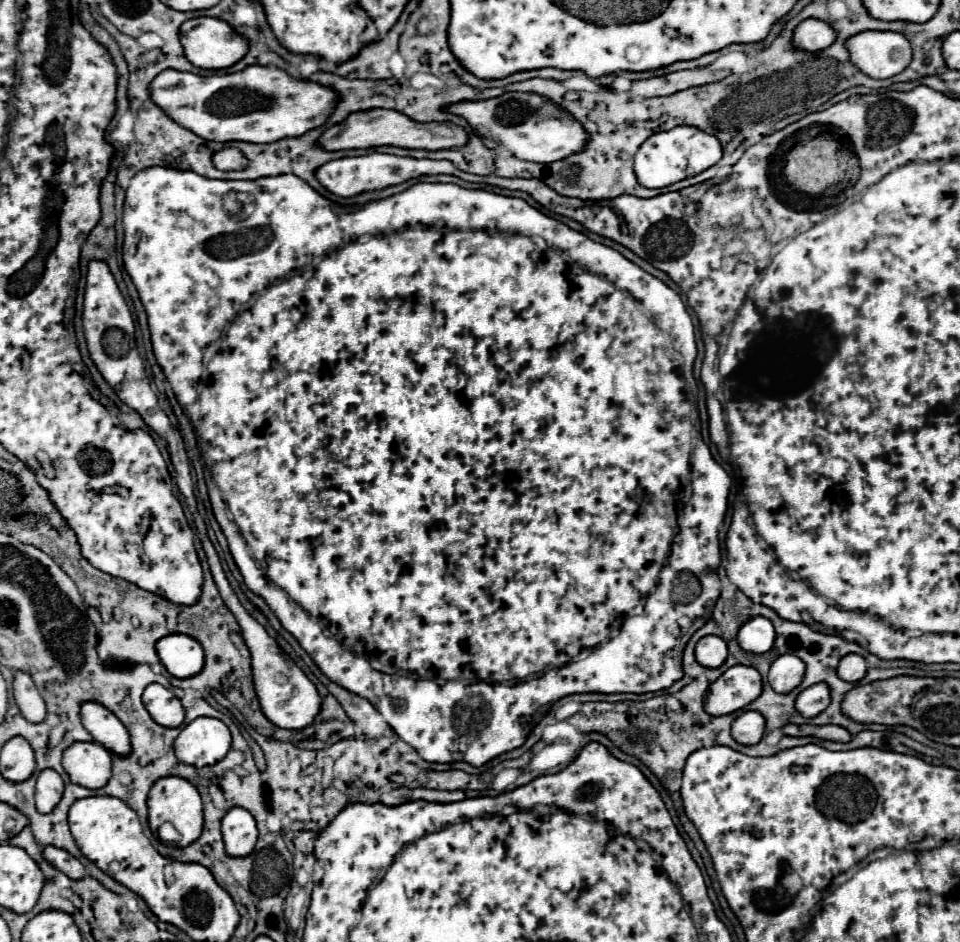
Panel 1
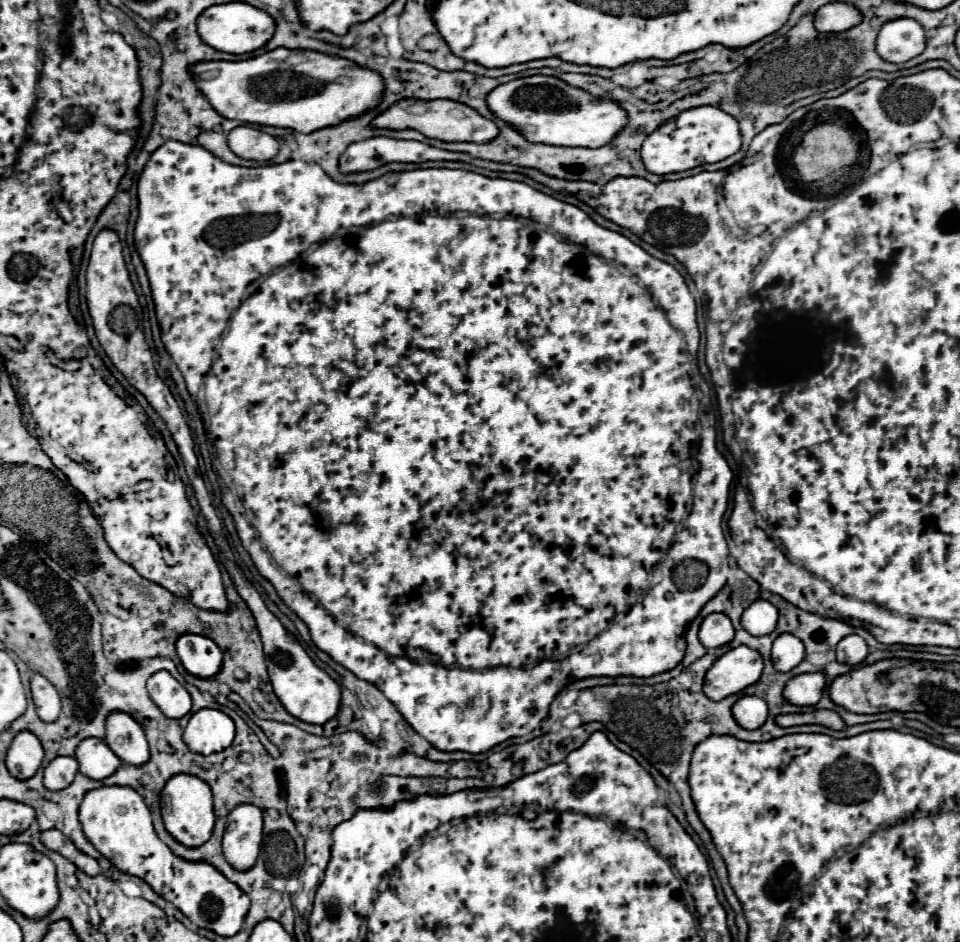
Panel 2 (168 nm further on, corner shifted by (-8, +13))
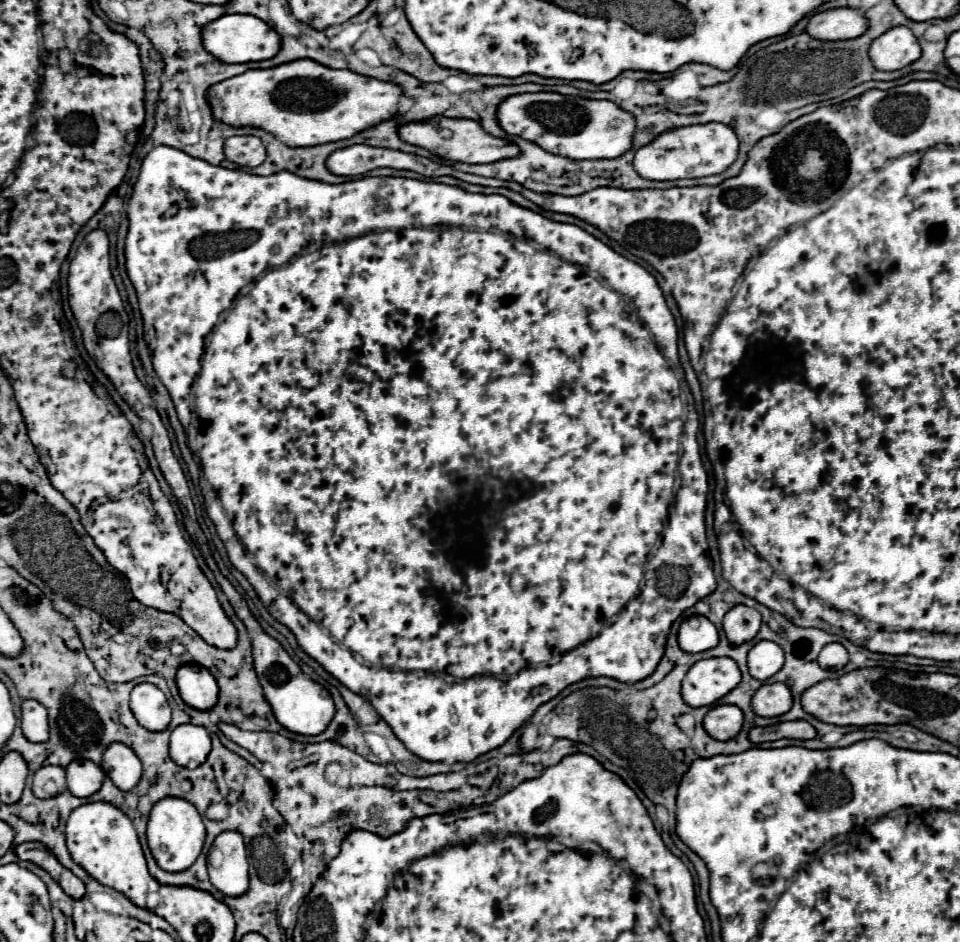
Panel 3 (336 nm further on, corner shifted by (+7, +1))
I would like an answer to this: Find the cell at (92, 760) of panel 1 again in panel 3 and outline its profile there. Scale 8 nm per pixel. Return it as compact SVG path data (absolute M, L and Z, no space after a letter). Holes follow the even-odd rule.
M72 761L66 767L68 791L76 797L90 797L102 787L104 771L92 761Z

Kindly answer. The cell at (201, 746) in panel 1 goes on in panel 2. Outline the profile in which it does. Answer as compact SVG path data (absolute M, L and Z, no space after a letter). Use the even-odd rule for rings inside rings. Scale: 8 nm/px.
M201 709L191 715L183 741L193 753L211 755L227 749L235 739L235 723L219 709Z

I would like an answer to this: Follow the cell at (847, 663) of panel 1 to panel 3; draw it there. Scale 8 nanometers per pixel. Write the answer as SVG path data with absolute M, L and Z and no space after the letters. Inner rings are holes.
M828 643L818 655L822 669L842 669L848 663L848 651L840 643Z

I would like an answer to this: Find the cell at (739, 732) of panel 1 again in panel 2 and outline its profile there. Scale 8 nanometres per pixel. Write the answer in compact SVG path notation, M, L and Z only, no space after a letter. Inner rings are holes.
M745 695L733 705L735 721L745 729L759 729L767 721L767 703L757 695Z

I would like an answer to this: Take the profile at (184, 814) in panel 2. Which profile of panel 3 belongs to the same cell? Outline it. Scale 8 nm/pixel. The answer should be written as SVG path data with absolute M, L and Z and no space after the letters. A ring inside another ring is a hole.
M178 797L160 799L152 807L146 833L148 833L148 847L152 851L152 857L156 859L160 869L170 871L170 873L188 869L202 853L204 839L206 839L206 829L204 829L202 817L196 811L196 807L184 799L178 799Z

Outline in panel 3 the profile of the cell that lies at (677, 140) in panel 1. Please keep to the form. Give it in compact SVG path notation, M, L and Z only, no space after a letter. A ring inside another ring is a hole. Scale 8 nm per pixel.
M706 123L706 125L690 125L680 127L672 131L664 131L658 135L650 145L636 151L634 157L634 169L654 181L666 181L666 179L680 179L680 177L710 177L718 175L724 169L728 169L734 159L738 157L740 141L724 123ZM656 147L656 149L650 149Z

